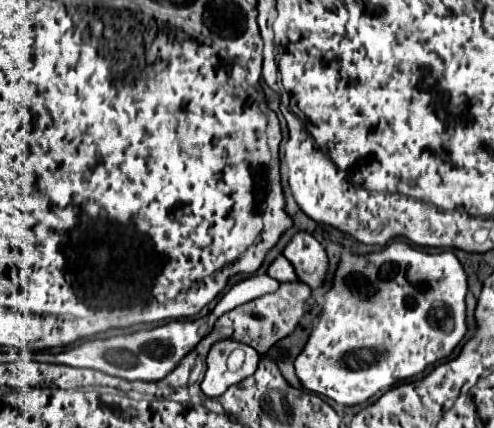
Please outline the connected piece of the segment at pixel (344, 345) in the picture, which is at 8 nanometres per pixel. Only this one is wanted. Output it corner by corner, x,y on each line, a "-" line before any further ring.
396,240
380,252
358,254
346,250
338,260
332,288
324,294
322,310
312,326
304,350
294,360
296,376
306,390
324,394
338,404
356,406
392,384
420,374
424,368
450,356
466,336
468,276
454,252
424,252

